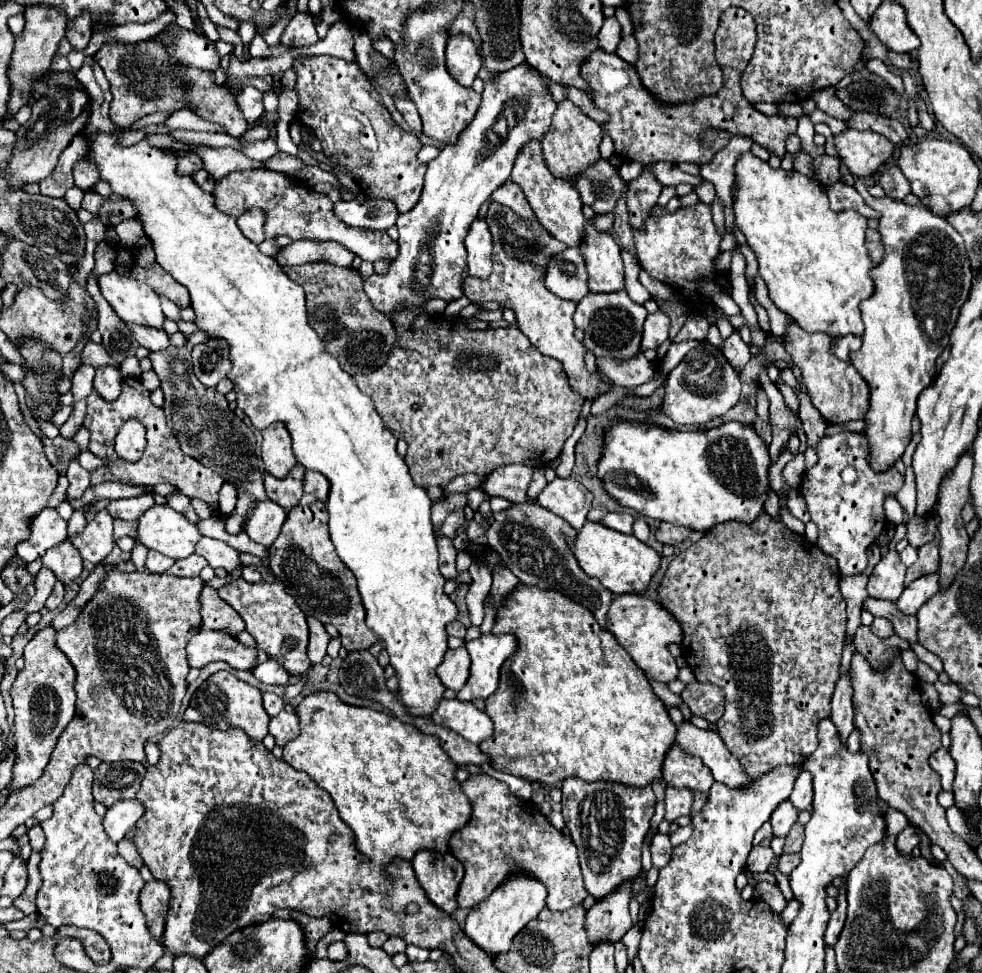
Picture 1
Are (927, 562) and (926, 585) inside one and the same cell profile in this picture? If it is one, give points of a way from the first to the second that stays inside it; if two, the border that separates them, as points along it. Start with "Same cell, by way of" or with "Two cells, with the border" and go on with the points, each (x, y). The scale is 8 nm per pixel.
Two cells, with the border (905, 587), (908, 587), (912, 582), (914, 582), (914, 580), (920, 578), (920, 576), (927, 576), (928, 574), (938, 573)

